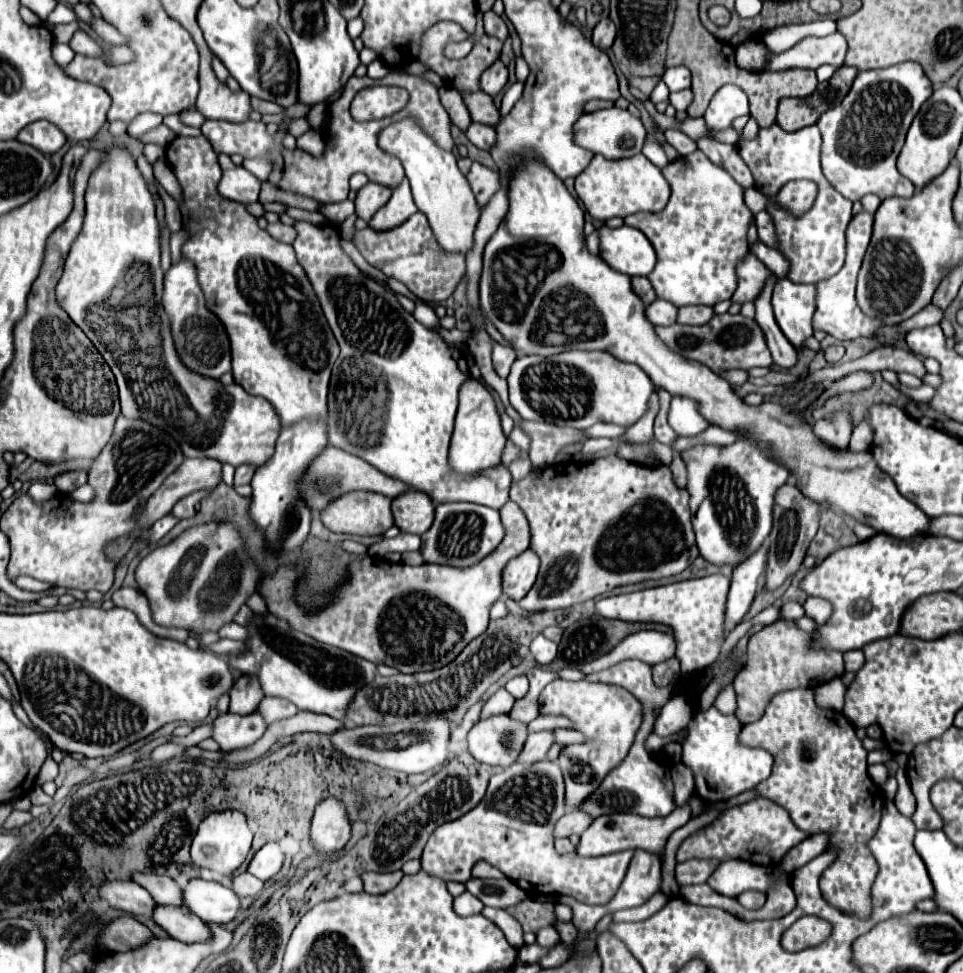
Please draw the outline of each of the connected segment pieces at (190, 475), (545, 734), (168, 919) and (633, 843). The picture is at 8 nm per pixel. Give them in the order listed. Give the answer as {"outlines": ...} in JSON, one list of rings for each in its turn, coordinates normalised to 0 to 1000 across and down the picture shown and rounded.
{"outlines":[[[[193,471],[183,485],[179,485],[162,508],[152,516],[147,530],[143,532],[145,541],[158,541],[164,532],[174,528],[179,520],[210,502],[224,502],[231,495],[231,477],[220,471]]],[[[563,750],[563,752],[552,752],[544,765],[544,771],[540,775],[540,783],[555,785],[559,781],[565,781],[571,767],[575,765],[575,750]]],[[[164,929],[158,943],[166,954],[170,954],[179,964],[187,968],[199,970],[199,968],[214,968],[218,964],[216,952],[195,933],[174,933]]],[[[712,822],[708,828],[704,828],[698,837],[694,837],[692,841],[667,841],[663,837],[631,837],[631,839],[623,839],[615,845],[615,849],[611,853],[606,853],[606,857],[602,859],[602,867],[600,867],[600,878],[602,880],[627,880],[627,878],[638,878],[638,876],[646,876],[646,874],[673,874],[679,878],[685,878],[694,859],[710,849],[719,839],[717,832],[717,822]]]]}

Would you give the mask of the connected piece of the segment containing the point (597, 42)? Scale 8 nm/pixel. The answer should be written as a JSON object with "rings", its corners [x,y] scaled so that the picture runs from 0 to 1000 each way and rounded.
{"rings":[[[627,16],[627,18],[619,25],[619,29],[617,29],[615,45],[617,45],[619,49],[629,51],[629,49],[633,49],[633,47],[636,47],[638,37],[640,37],[640,27],[636,25],[636,21],[633,21],[631,16]]]}

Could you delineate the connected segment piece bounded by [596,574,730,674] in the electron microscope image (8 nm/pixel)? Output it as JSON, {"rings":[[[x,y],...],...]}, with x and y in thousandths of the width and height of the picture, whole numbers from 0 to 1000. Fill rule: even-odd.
{"rings":[[[750,590],[700,598],[694,602],[673,604],[665,608],[631,613],[619,619],[619,627],[627,635],[642,635],[652,639],[683,639],[698,645],[702,658],[702,676],[706,678],[710,693],[721,693],[737,684],[748,672],[752,660],[752,623],[758,596]]]}

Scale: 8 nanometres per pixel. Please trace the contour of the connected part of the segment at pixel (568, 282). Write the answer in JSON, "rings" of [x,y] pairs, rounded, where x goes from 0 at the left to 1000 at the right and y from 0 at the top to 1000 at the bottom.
{"rings":[[[548,164],[548,173],[540,173],[540,177],[532,181],[532,189],[528,189],[528,218],[519,228],[519,234],[513,238],[513,243],[507,247],[503,255],[498,317],[505,321],[509,331],[519,339],[519,343],[532,354],[538,366],[573,366],[586,360],[631,360],[642,370],[665,376],[675,386],[677,395],[681,399],[690,399],[692,403],[696,403],[696,407],[714,407],[717,411],[723,411],[723,415],[727,415],[727,425],[737,436],[744,436],[758,444],[766,444],[775,452],[789,452],[789,456],[802,456],[802,460],[806,460],[806,469],[810,469],[810,477],[818,481],[820,489],[825,491],[825,497],[831,499],[831,506],[835,506],[835,510],[839,510],[841,514],[847,514],[849,518],[858,516],[866,522],[866,526],[883,530],[885,536],[891,534],[895,539],[908,541],[912,547],[930,553],[945,553],[964,547],[964,530],[933,506],[928,493],[912,481],[903,462],[885,465],[881,460],[864,460],[845,446],[843,436],[837,434],[833,423],[825,421],[822,417],[800,411],[793,411],[787,417],[777,417],[760,401],[760,397],[750,386],[741,384],[735,376],[712,370],[702,362],[696,362],[681,345],[679,335],[671,329],[669,312],[658,302],[654,284],[636,277],[623,263],[615,263],[609,257],[604,234],[604,214],[588,195],[586,187],[579,181],[573,181],[573,177],[565,173],[565,169]]]}

